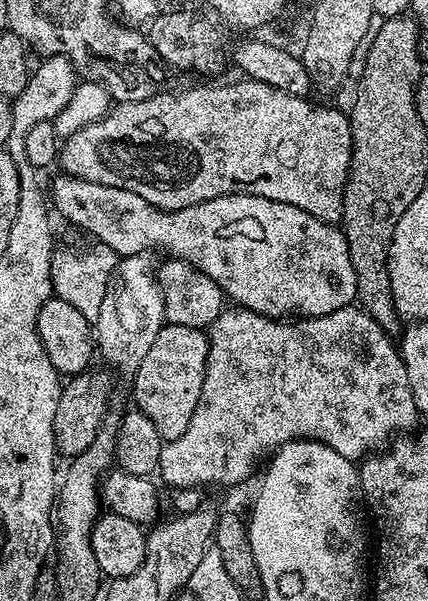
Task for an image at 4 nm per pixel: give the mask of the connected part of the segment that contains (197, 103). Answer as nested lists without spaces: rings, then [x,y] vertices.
[[[238,78],[235,84],[214,84],[211,88],[186,88],[183,92],[158,92],[155,96],[147,94],[141,100],[118,102],[96,122],[65,137],[60,148],[61,171],[65,175],[74,177],[75,180],[100,182],[100,186],[116,186],[120,190],[132,190],[132,194],[140,194],[140,198],[144,198],[149,204],[154,204],[157,208],[165,208],[168,212],[175,212],[221,196],[259,196],[268,198],[272,202],[291,204],[320,218],[325,224],[337,225],[342,219],[344,190],[350,173],[352,126],[349,115],[343,109],[341,112],[338,108],[321,108],[312,101],[313,99],[304,96],[293,96],[284,90],[276,90],[276,86],[268,86],[264,82]]]

